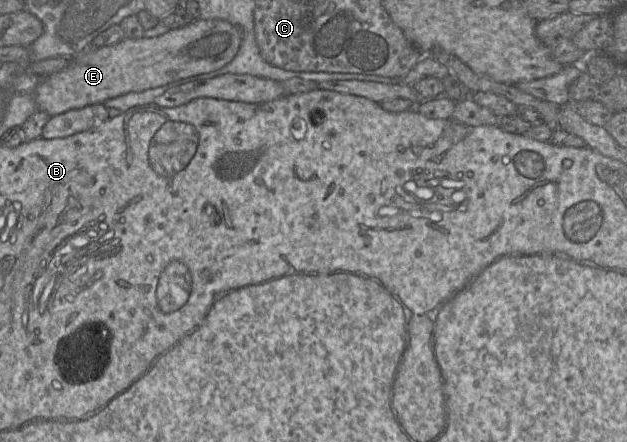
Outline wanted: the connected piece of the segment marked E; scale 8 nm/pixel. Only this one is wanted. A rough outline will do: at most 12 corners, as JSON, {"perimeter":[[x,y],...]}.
{"perimeter":[[197,19],[89,47],[42,77],[55,116],[230,63],[240,26]]}

